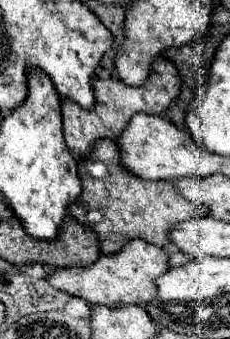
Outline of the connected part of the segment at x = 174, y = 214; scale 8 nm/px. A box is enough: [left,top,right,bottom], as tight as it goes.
[68,141,208,255]

